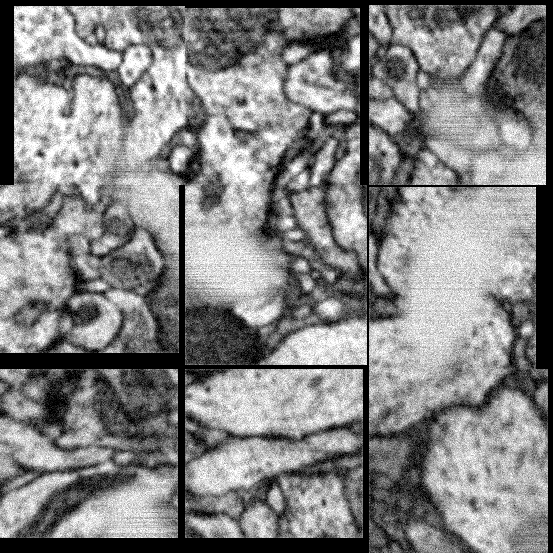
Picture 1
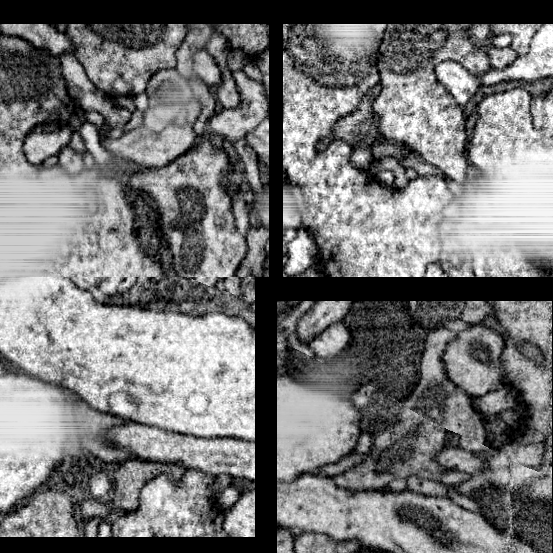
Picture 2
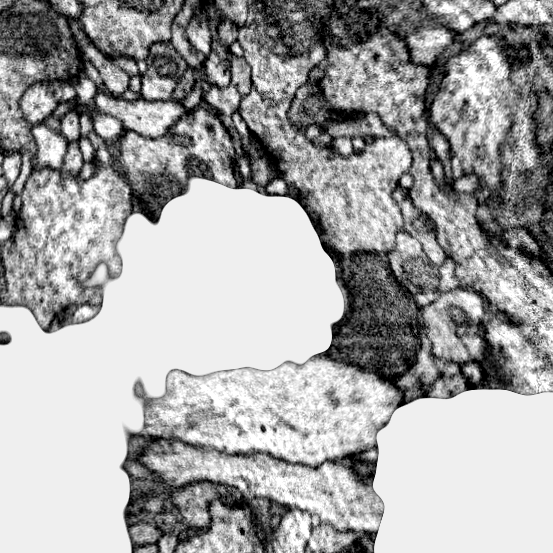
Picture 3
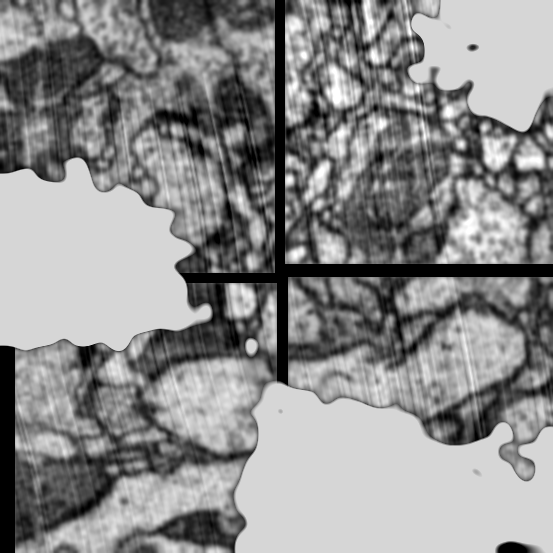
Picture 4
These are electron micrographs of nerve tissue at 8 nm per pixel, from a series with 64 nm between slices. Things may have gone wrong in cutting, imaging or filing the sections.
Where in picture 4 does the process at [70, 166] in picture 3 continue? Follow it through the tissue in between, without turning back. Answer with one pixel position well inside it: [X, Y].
[505, 182]

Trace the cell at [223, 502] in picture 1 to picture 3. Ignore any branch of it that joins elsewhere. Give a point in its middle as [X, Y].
[326, 540]

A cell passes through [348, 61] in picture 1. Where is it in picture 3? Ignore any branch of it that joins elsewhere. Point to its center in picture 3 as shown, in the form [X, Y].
[198, 33]

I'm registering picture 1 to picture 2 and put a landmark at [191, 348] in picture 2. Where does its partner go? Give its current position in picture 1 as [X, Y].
[330, 357]

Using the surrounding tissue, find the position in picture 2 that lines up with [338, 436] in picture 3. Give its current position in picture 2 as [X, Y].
[316, 451]

